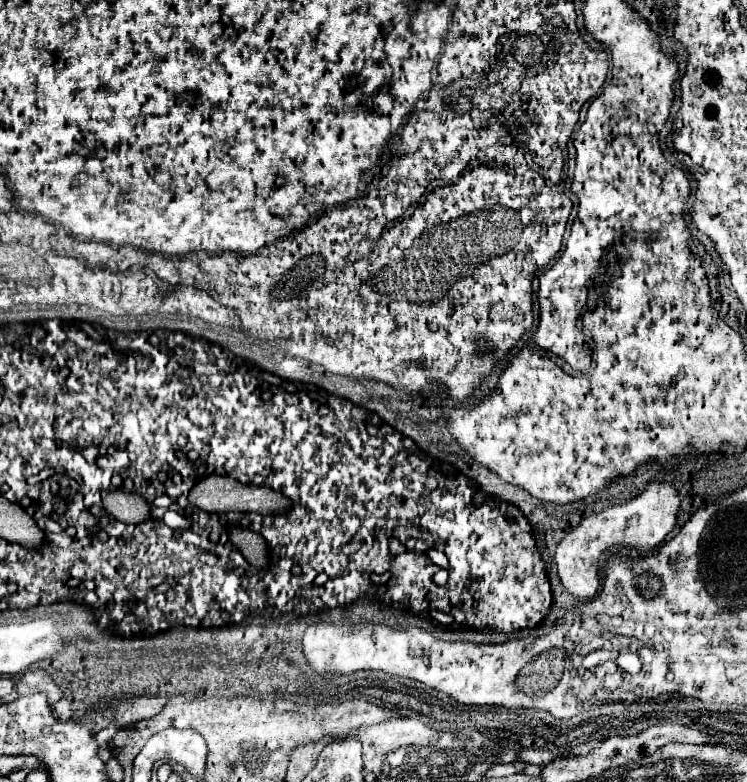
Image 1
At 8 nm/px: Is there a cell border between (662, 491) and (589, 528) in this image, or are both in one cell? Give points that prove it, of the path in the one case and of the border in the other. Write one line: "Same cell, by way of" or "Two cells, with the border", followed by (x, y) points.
Same cell, by way of (656, 505), (620, 514), (603, 527)

